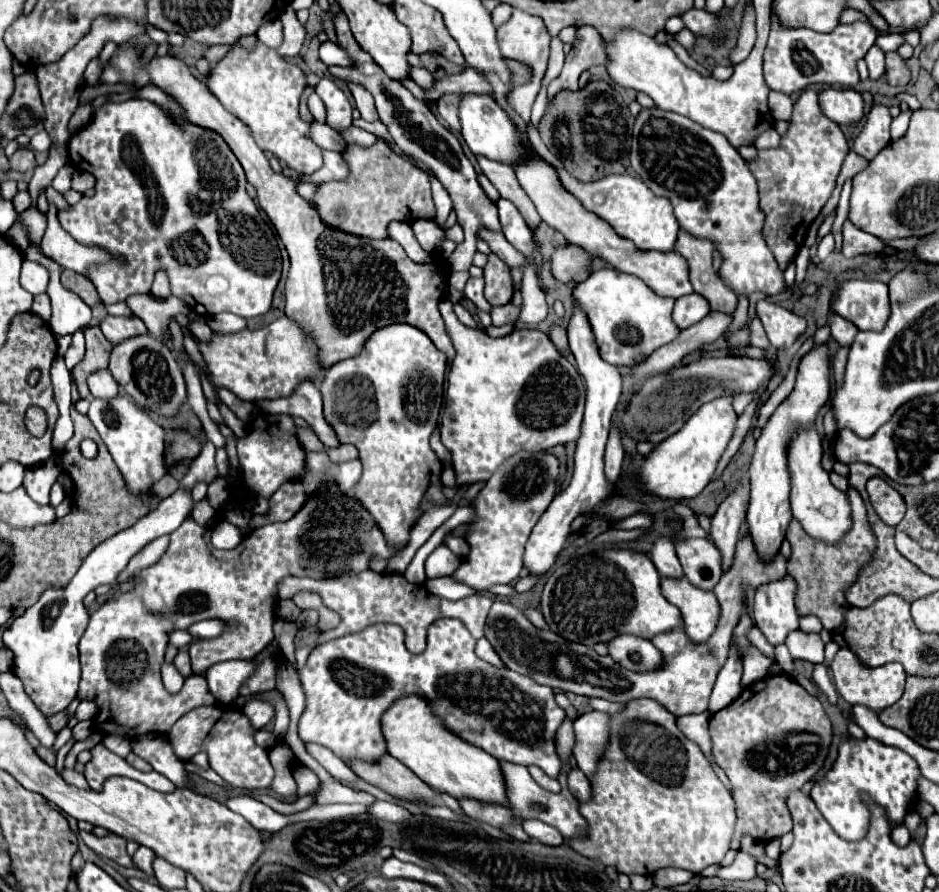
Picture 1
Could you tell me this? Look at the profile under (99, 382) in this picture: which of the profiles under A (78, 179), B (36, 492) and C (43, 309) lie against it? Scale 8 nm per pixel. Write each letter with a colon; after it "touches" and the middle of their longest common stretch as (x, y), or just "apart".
A: apart
B: apart
C: apart

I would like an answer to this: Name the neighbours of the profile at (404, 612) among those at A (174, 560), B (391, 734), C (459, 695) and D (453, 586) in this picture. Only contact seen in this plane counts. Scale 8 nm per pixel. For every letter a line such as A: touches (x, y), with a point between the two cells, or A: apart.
A: touches (315, 578)
B: apart
C: touches (403, 633)
D: touches (445, 597)

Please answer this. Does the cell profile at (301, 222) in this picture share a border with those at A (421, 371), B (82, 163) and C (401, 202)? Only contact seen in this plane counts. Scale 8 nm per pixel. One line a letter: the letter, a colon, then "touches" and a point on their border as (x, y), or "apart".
A: touches (393, 323)
B: touches (225, 142)
C: touches (340, 230)

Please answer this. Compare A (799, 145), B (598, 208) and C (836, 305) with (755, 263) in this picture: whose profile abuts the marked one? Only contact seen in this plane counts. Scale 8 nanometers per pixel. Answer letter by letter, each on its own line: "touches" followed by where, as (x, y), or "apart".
A: touches (764, 217)
B: touches (659, 196)
C: apart

